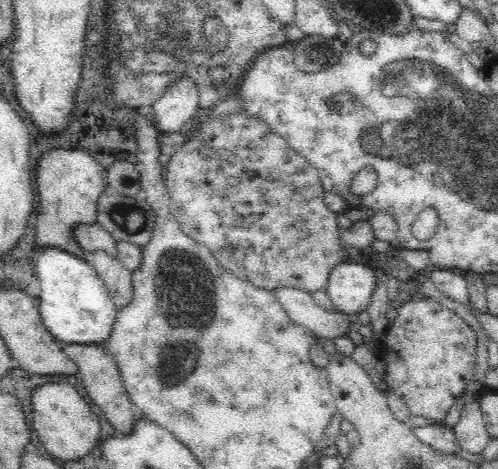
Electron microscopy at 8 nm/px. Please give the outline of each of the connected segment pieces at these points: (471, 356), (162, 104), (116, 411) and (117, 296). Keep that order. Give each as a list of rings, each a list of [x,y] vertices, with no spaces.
[[[431,298],[410,300],[397,305],[398,316],[390,322],[383,341],[382,349],[376,349],[379,358],[385,362],[386,383],[390,392],[399,396],[410,409],[412,416],[423,416],[432,422],[444,420],[446,413],[472,380],[476,364],[476,333],[456,312]]]
[[[184,76],[176,78],[149,110],[153,111],[158,130],[179,132],[191,118],[197,118],[199,107],[197,84],[194,79]]]
[[[61,343],[61,349],[70,360],[76,363],[80,376],[82,376],[82,386],[89,396],[88,399],[93,402],[93,406],[99,406],[102,414],[106,416],[106,420],[112,424],[117,434],[131,433],[139,413],[122,385],[120,370],[114,357],[105,349],[104,345],[83,346],[74,343]]]
[[[104,250],[86,251],[84,260],[94,268],[108,287],[109,295],[117,310],[130,304],[133,295],[130,270],[124,268],[116,257],[109,256]]]

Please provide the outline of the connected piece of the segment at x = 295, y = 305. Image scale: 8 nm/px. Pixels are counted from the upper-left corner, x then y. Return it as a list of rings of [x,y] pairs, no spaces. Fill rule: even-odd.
[[[276,287],[273,288],[273,295],[280,301],[288,319],[308,328],[316,336],[333,340],[346,335],[350,323],[354,320],[352,316],[341,311],[326,312],[316,304],[311,293],[299,288]]]

